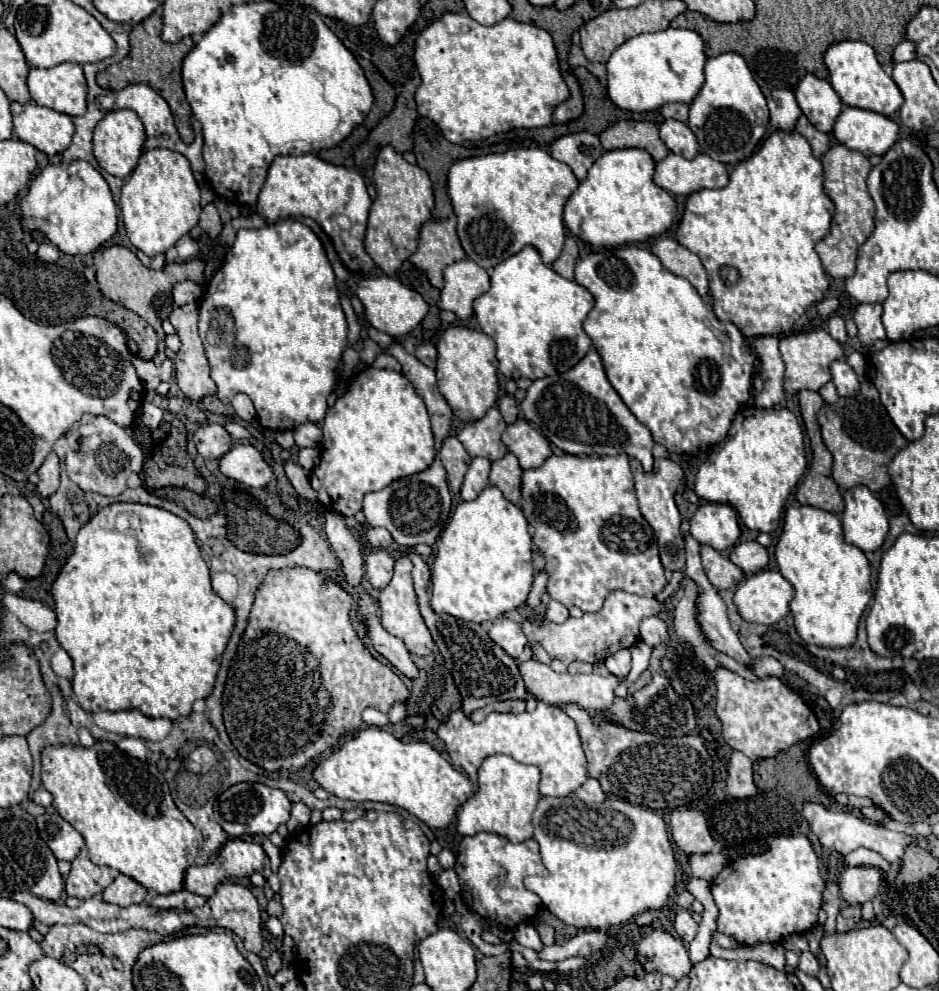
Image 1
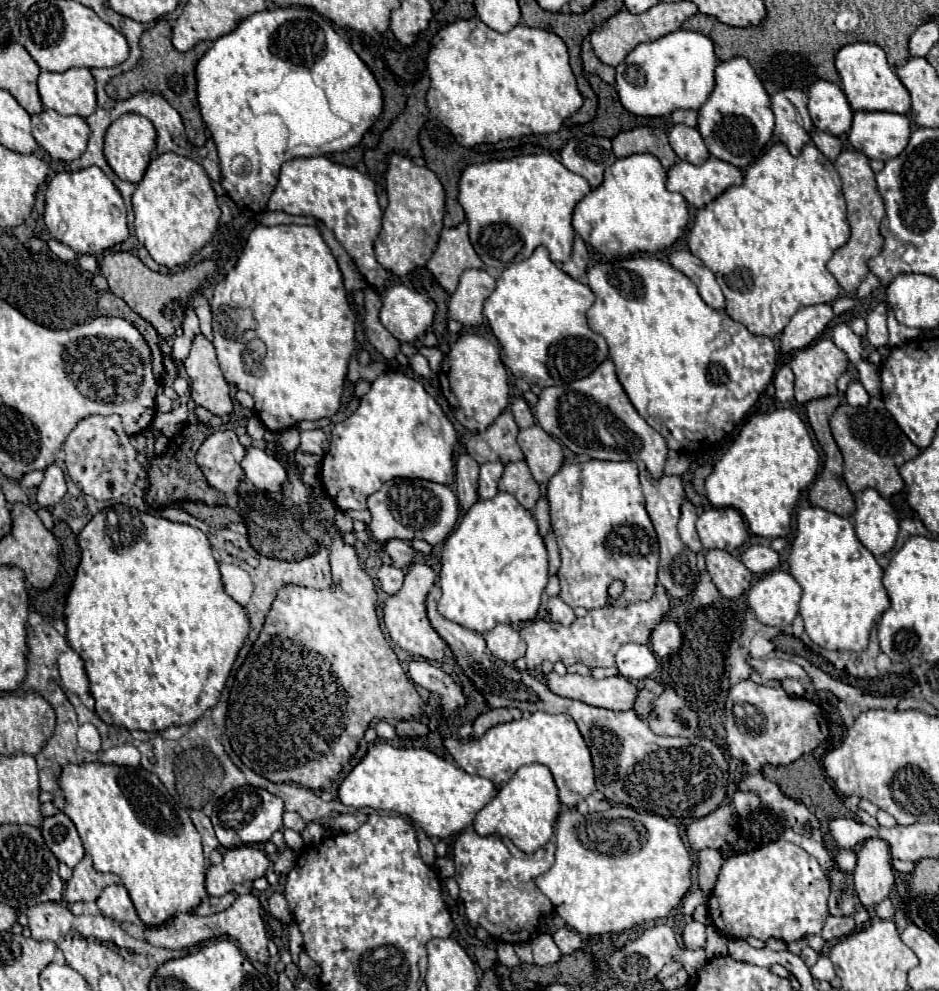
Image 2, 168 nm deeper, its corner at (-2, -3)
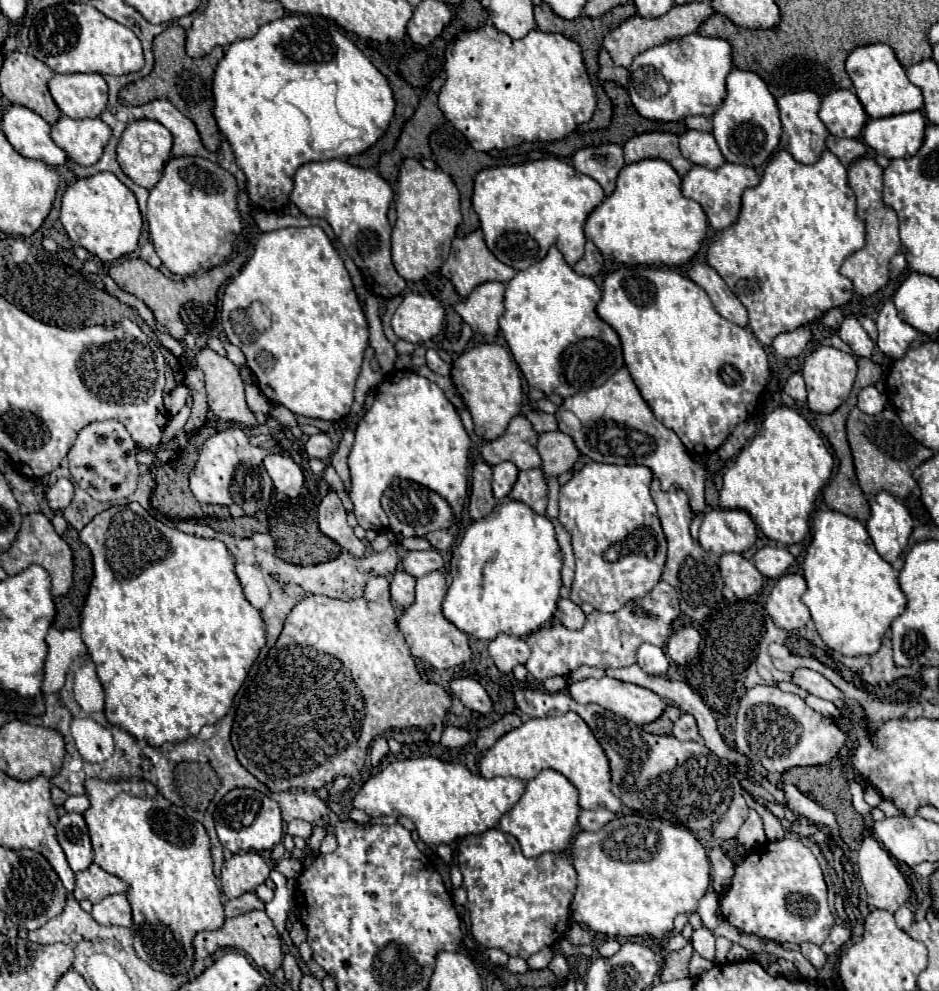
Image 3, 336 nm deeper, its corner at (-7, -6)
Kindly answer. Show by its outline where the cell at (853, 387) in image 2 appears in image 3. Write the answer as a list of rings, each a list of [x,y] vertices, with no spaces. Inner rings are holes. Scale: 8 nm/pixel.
[[[866,386],[858,394],[858,408],[868,414],[878,414],[884,410],[884,396],[874,386]]]

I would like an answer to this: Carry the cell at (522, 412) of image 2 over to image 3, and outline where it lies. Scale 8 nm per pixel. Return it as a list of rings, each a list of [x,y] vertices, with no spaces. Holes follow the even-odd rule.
[[[530,410],[530,412],[526,414],[526,418],[528,418],[528,422],[532,424],[532,428],[534,428],[536,434],[542,434],[542,432],[548,432],[548,430],[558,430],[554,414],[546,414],[546,412],[538,412],[538,410]]]

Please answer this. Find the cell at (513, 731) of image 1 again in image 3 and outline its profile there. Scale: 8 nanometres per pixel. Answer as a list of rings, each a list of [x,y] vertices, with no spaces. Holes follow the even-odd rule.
[[[574,712],[546,718],[530,718],[522,726],[504,734],[478,760],[478,774],[482,778],[514,776],[526,782],[544,768],[552,768],[564,774],[576,786],[580,808],[584,810],[608,808],[612,812],[618,812],[622,808],[622,802],[614,798],[614,794],[610,792],[610,766],[606,754],[596,742],[586,722]]]

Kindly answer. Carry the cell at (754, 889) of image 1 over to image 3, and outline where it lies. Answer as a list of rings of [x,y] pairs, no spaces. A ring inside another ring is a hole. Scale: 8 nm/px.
[[[800,840],[768,842],[736,864],[732,884],[720,898],[720,912],[738,930],[778,944],[812,942],[820,946],[834,926],[822,870]]]

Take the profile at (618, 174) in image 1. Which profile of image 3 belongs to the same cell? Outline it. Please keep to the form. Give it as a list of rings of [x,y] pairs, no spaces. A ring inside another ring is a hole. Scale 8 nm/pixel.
[[[646,158],[620,170],[614,192],[590,212],[584,234],[602,254],[622,264],[678,266],[700,250],[706,226],[708,220],[700,204],[682,196],[680,176],[674,168],[666,160]]]

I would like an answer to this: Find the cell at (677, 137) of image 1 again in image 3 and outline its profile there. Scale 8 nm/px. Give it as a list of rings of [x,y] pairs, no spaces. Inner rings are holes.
[[[688,130],[684,136],[680,136],[680,152],[692,164],[700,164],[710,170],[714,170],[726,162],[710,132]]]

